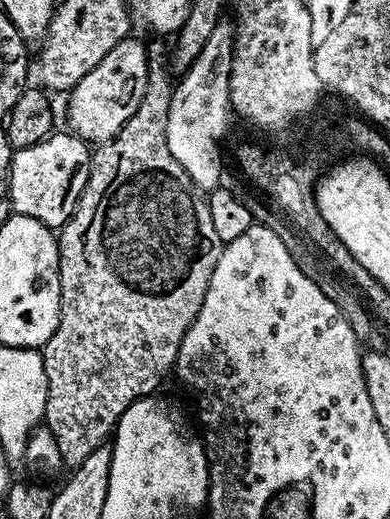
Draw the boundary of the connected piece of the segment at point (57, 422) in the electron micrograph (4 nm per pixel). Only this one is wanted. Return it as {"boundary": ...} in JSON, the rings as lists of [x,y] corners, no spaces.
{"boundary":[[[149,42],[147,46],[149,55],[149,76],[147,78],[147,92],[135,110],[135,116],[119,128],[119,132],[111,140],[100,143],[92,151],[89,160],[89,186],[105,186],[105,195],[97,202],[93,210],[93,219],[89,222],[88,201],[82,200],[77,204],[77,210],[69,217],[68,222],[59,230],[59,245],[61,259],[59,260],[59,288],[61,289],[61,307],[59,308],[59,324],[41,350],[43,368],[47,372],[47,404],[43,426],[50,430],[51,436],[59,446],[62,460],[66,467],[72,468],[81,465],[95,448],[106,445],[117,428],[117,422],[127,412],[127,408],[140,398],[148,398],[158,393],[157,385],[161,378],[170,377],[177,361],[177,353],[183,344],[183,336],[191,328],[195,316],[199,316],[199,308],[203,308],[203,296],[207,296],[207,288],[211,284],[211,276],[215,272],[215,264],[219,260],[223,243],[215,232],[215,224],[211,220],[211,208],[204,197],[198,196],[186,183],[189,182],[187,172],[183,172],[183,164],[171,156],[171,148],[167,148],[167,112],[171,112],[171,96],[175,85],[175,78],[169,75],[169,62],[171,66],[171,50],[161,42]]]}

